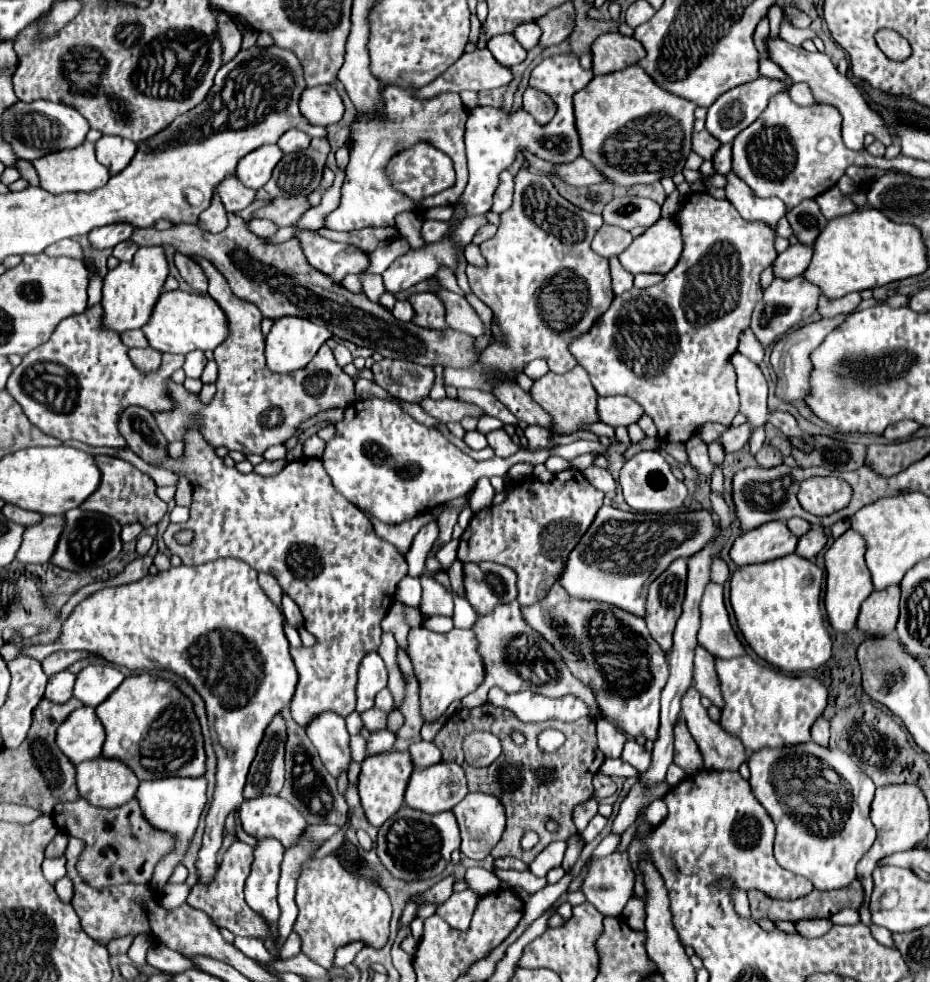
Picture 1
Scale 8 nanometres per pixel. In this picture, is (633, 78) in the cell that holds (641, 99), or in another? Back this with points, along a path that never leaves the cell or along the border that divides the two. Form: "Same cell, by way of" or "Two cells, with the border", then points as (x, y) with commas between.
Same cell, by way of (632, 95)

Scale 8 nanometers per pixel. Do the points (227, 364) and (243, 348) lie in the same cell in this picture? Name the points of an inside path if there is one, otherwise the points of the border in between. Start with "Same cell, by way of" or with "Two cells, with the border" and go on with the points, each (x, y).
Same cell, by way of (235, 356)

